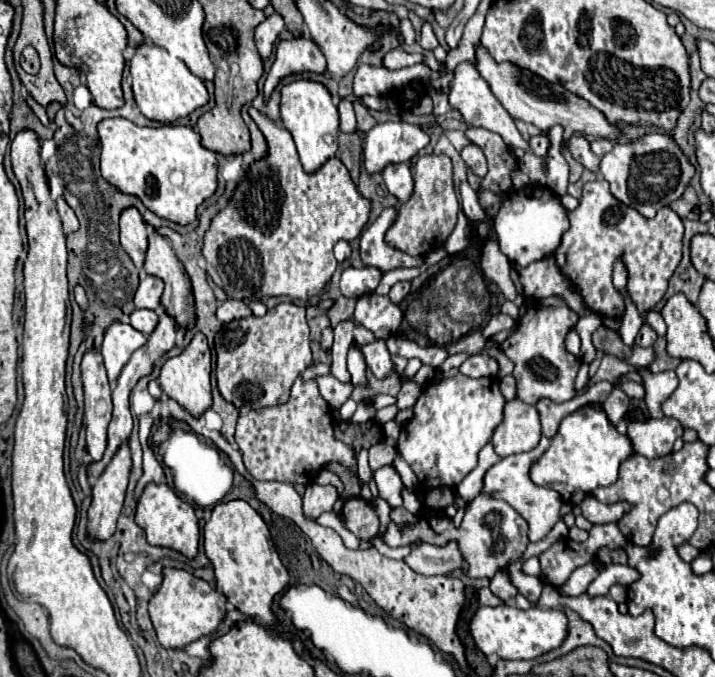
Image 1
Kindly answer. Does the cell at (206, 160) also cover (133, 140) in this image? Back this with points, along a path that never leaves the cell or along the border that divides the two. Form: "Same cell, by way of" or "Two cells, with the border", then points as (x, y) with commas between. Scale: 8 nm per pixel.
Same cell, by way of (169, 150)

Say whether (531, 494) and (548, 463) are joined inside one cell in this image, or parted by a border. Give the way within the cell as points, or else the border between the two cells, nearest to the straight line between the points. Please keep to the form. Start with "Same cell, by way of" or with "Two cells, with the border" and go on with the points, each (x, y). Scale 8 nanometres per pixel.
Two cells, with the border (551, 438), (550, 446), (537, 461), (532, 463), (529, 474), (530, 479), (536, 485), (557, 491), (563, 502)

